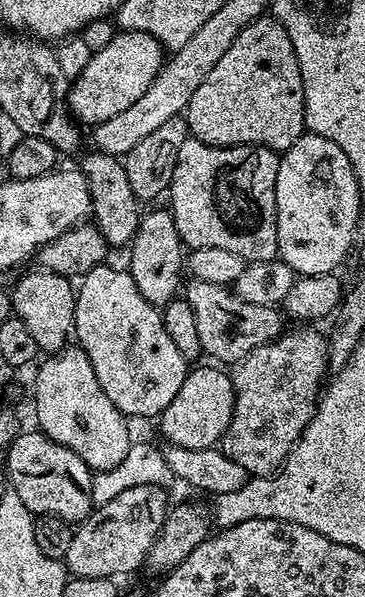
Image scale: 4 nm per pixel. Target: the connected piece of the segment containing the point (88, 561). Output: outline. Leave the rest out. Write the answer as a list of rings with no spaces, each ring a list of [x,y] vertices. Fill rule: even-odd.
[[[161,486],[128,488],[128,492],[120,492],[120,496],[108,500],[108,504],[91,510],[85,522],[81,523],[71,536],[71,544],[64,559],[67,571],[76,578],[114,578],[119,576],[118,574],[130,574],[133,570],[141,571],[146,565],[148,548],[152,548],[152,544],[162,532],[168,509],[166,492]]]

